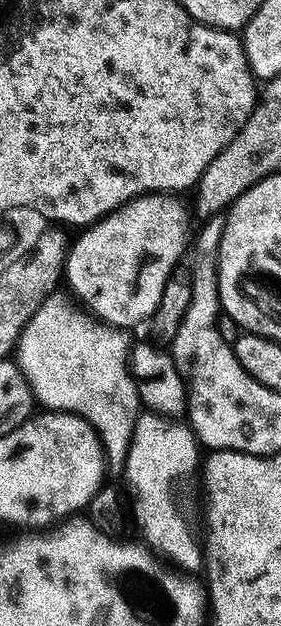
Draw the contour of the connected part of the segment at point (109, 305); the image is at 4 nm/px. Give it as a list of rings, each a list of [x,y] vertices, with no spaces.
[[[173,193],[139,195],[110,215],[105,215],[84,228],[80,235],[81,239],[72,240],[69,260],[65,263],[64,278],[67,283],[69,279],[70,285],[73,286],[72,294],[102,323],[110,327],[130,329],[129,327],[135,326],[136,323],[144,324],[155,313],[159,297],[163,297],[166,281],[180,264],[177,262],[180,261],[185,246],[188,243],[190,246],[189,211],[181,197]]]

